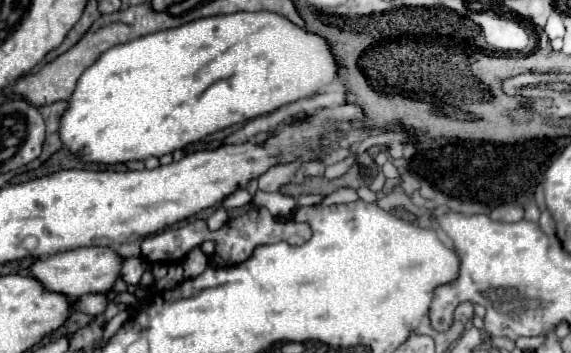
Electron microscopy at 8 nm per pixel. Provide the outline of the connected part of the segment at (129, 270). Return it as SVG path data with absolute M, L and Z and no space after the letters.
M126 258L122 262L122 270L120 270L120 276L122 280L128 285L138 284L142 272L146 270L146 262L140 260L140 258Z

